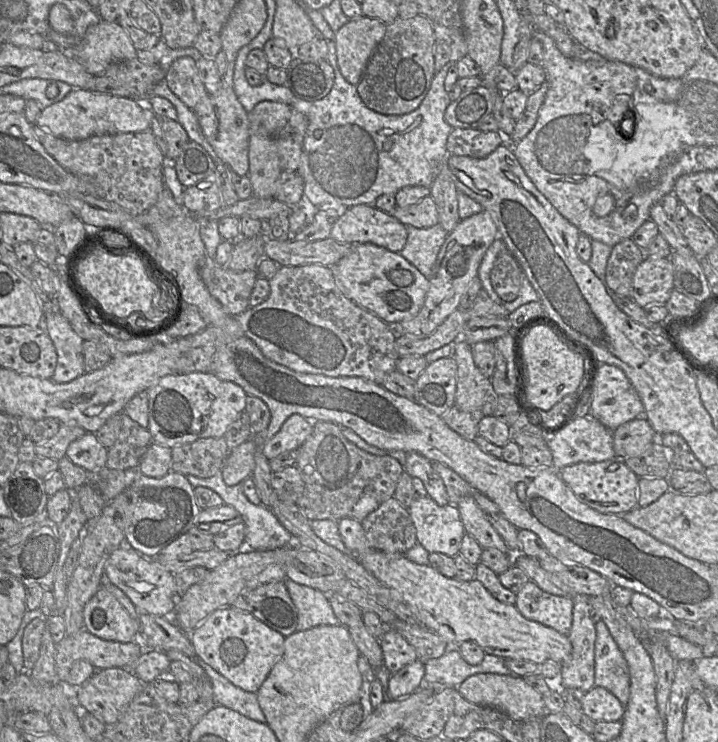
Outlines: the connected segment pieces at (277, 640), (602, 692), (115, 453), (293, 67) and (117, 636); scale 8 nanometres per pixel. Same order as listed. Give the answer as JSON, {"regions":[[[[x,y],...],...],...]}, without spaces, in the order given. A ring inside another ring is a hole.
{"regions":[[[[222,607],[212,612],[190,634],[196,655],[235,686],[256,693],[284,653],[285,636],[249,612]]],[[[594,686],[584,693],[581,710],[595,722],[613,722],[621,720],[625,705],[607,689]]],[[[124,411],[122,427],[116,442],[108,449],[106,468],[126,470],[137,468],[153,438],[148,428],[140,426]]],[[[294,58],[285,71],[284,86],[305,101],[324,98],[334,85],[334,70],[327,60],[303,61]]],[[[103,586],[85,604],[83,618],[88,632],[107,641],[130,643],[141,637],[138,618],[133,618]]]]}

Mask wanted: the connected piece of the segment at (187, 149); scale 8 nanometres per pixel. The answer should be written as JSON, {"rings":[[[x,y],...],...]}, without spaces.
{"rings":[[[188,141],[181,149],[173,164],[177,178],[184,187],[197,186],[207,177],[215,174],[217,165],[196,142]]]}

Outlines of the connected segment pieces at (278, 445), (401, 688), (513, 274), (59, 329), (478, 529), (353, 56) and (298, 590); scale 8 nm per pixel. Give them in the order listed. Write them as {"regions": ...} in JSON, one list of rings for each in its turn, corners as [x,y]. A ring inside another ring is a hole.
{"regions":[[[[298,414],[291,415],[272,438],[261,442],[262,453],[271,460],[284,452],[299,449],[312,433],[313,423]]],[[[417,660],[394,673],[388,681],[386,699],[407,697],[422,687],[424,662]]],[[[502,238],[501,243],[508,253],[496,259],[490,273],[490,280],[497,295],[505,302],[512,302],[518,297],[523,269]]],[[[60,312],[44,313],[43,326],[57,353],[56,368],[51,379],[57,383],[68,383],[84,374],[83,340],[66,318]]],[[[471,496],[462,498],[456,504],[456,507],[466,534],[472,536],[483,549],[495,548],[510,556],[511,560],[514,558],[514,552],[508,548]]],[[[363,15],[335,32],[338,66],[351,85],[360,82],[370,57],[385,35],[386,26],[379,19]]],[[[285,579],[284,584],[297,609],[297,631],[309,630],[321,625],[341,625],[330,605],[327,594]]]]}

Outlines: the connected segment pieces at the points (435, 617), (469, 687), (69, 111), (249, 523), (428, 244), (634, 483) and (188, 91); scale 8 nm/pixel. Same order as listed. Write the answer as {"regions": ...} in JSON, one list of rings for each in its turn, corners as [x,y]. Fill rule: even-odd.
{"regions":[[[[351,517],[339,520],[338,530],[343,543],[355,553],[360,563],[382,584],[404,599],[422,626],[450,645],[458,646],[464,641],[472,641],[486,654],[502,659],[530,661],[536,665],[547,660],[569,660],[572,645],[567,635],[525,618],[514,605],[494,598],[480,581],[447,578],[430,565],[417,564],[405,555],[376,550],[369,546],[361,523]]],[[[475,674],[465,679],[457,690],[467,701],[479,706],[496,708],[516,721],[540,719],[547,712],[542,694],[528,685],[520,676]]],[[[73,89],[61,101],[42,109],[36,124],[56,137],[85,140],[95,135],[151,130],[154,113],[147,98],[126,98],[89,90]]],[[[218,472],[210,478],[199,478],[193,475],[186,475],[186,478],[193,487],[202,486],[210,488],[220,495],[224,504],[230,505],[237,510],[245,525],[245,539],[243,546],[249,546],[255,551],[268,551],[281,547],[295,547],[293,536],[279,522],[272,509],[261,504],[255,505],[251,503],[243,493],[242,483],[234,486],[227,485],[223,480],[221,472]]],[[[440,224],[421,229],[406,226],[406,230],[407,241],[400,255],[430,279],[434,272],[438,253],[448,233]]],[[[616,456],[602,462],[577,463],[564,467],[559,476],[580,502],[599,513],[623,515],[638,507],[639,477]]],[[[189,56],[173,62],[166,72],[165,81],[169,89],[192,110],[208,95],[201,80],[197,62]]]]}

